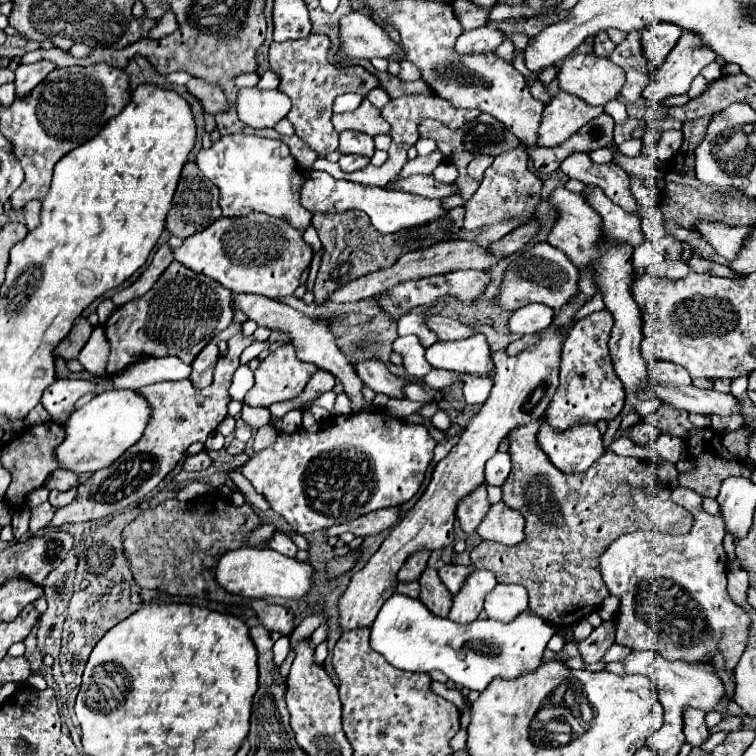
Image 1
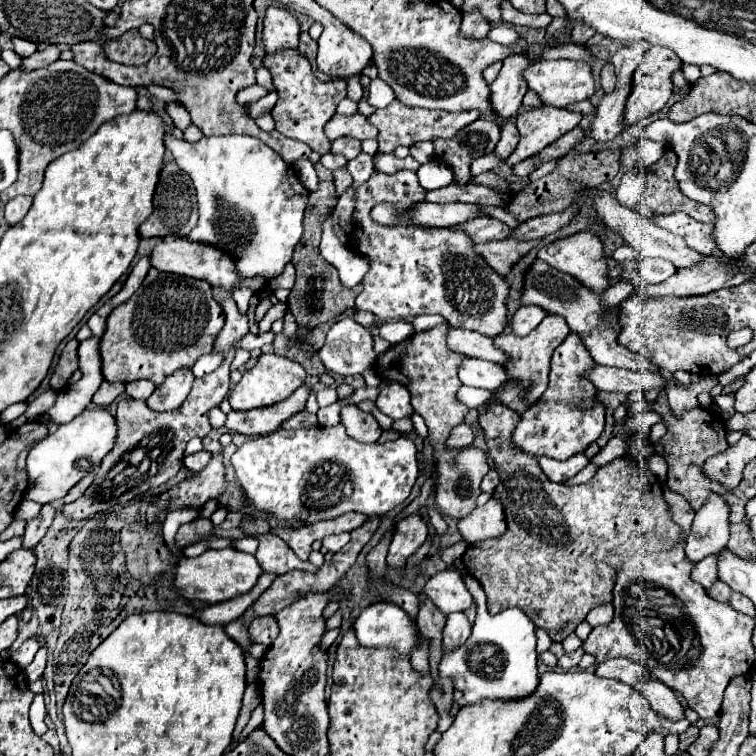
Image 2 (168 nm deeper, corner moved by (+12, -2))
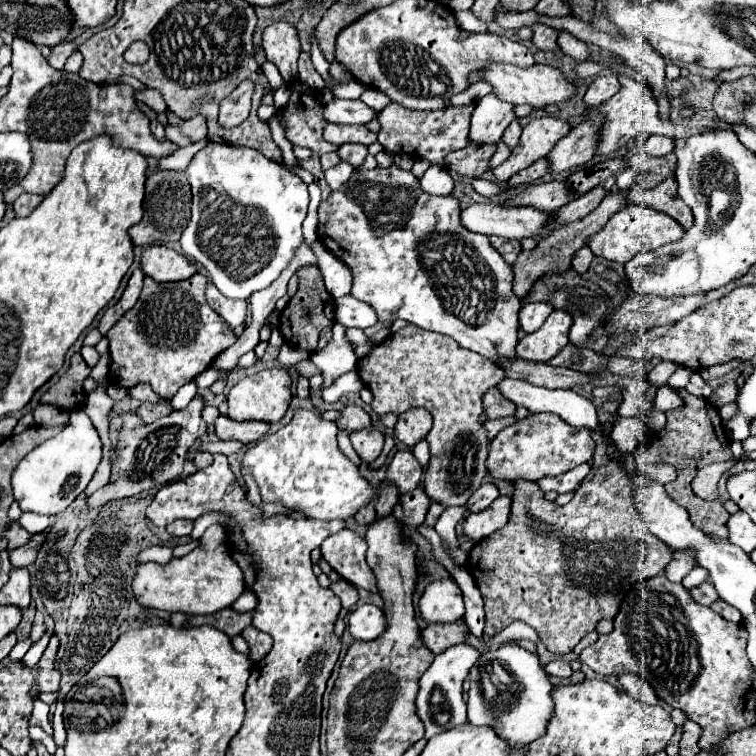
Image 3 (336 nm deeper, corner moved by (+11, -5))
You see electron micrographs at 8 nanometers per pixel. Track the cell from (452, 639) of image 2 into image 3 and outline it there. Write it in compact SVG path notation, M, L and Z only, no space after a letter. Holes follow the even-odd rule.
M471 645L449 647L445 653L435 657L431 667L419 679L419 693L417 693L415 705L417 705L417 715L425 725L425 737L427 739L431 739L433 735L439 735L443 731L449 731L453 727L459 727L467 721L465 701L461 695L463 693L463 681L479 657L481 657L481 653Z

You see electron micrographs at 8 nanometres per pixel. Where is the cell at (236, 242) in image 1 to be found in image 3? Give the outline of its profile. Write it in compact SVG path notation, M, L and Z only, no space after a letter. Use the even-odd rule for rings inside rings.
M151 245L141 255L141 269L147 277L157 283L171 283L183 281L195 275L195 265L191 265L181 253L165 247L165 245Z

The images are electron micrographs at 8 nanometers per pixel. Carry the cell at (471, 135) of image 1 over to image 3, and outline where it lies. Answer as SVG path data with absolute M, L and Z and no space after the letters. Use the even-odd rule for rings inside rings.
M467 145L461 151L453 151L449 153L445 159L445 167L449 171L455 171L459 175L467 175L467 177L481 177L485 171L489 171L489 161L495 153L495 145L493 147L471 147Z

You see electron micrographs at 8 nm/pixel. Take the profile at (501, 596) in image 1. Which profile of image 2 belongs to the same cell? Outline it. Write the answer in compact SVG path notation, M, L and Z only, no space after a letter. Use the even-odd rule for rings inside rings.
M450 566L442 572L436 572L424 586L424 594L436 602L444 612L464 612L474 604L474 598L464 582L464 572L458 566Z

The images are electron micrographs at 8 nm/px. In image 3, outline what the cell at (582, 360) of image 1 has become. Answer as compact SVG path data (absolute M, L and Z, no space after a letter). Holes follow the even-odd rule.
M525 417L515 421L513 425L499 431L489 445L487 457L487 471L493 479L515 483L519 479L539 481L543 477L557 477L575 469L581 463L589 463L593 457L595 441L591 439L589 431L575 429L557 417ZM533 419L533 423L529 423Z

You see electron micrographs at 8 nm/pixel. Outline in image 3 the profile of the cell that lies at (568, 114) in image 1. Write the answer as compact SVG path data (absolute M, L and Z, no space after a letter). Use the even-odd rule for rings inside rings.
M557 117L533 119L523 129L521 141L513 149L511 157L493 169L495 181L507 183L511 175L533 165L537 159L543 159L557 145L557 141L563 139L567 133L569 133L569 127L565 127L565 121L561 121Z

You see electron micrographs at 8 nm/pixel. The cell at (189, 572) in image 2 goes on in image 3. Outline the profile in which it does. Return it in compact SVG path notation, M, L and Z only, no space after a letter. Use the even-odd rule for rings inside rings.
M213 524L199 539L199 545L185 557L173 557L165 565L139 565L133 579L135 601L149 609L185 615L205 615L231 607L233 601L245 591L245 583L241 569L235 565L227 547L223 547L225 535L225 528L221 524Z

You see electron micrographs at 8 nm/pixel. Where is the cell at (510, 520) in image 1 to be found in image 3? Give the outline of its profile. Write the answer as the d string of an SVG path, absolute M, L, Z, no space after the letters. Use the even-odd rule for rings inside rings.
M499 495L485 511L477 515L467 515L463 523L463 531L475 541L481 541L491 533L495 533L497 529L505 527L505 523L509 521L509 511L511 511L511 497Z

